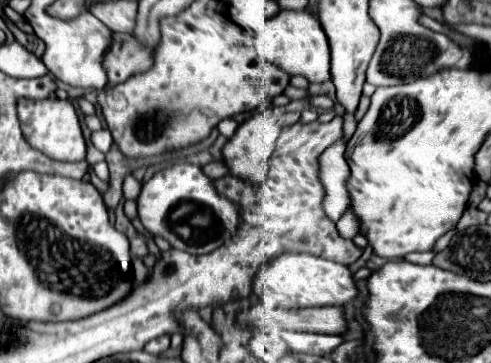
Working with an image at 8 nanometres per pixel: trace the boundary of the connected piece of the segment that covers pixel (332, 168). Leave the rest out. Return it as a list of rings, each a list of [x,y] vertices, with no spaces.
[[[340,138],[336,144],[332,144],[332,148],[326,148],[318,160],[320,184],[324,182],[324,212],[332,222],[338,222],[350,204],[348,190],[344,186],[350,176],[350,168],[344,152],[346,140]]]

